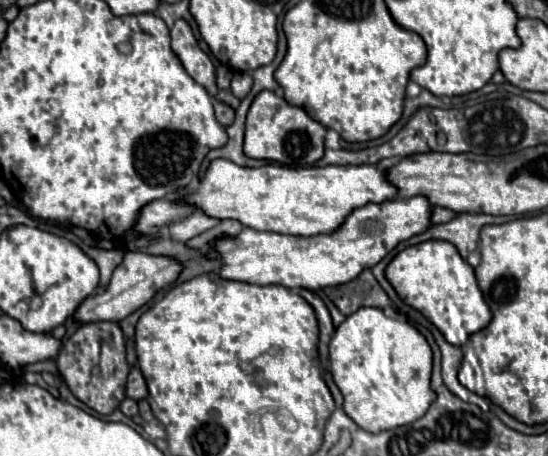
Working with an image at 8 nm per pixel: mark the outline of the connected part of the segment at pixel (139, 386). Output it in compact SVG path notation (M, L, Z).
M138 368L130 370L128 384L126 384L126 396L132 398L132 400L144 400L148 396L148 388L146 388L144 376L142 376L142 372Z

